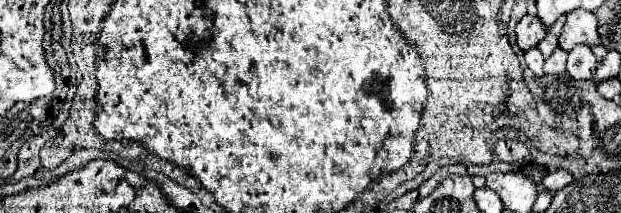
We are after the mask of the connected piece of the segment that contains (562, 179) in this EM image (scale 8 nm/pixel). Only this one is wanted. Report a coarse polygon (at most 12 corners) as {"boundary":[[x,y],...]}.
{"boundary":[[555,169],[541,181],[543,189],[557,193],[573,175],[563,169]]}

